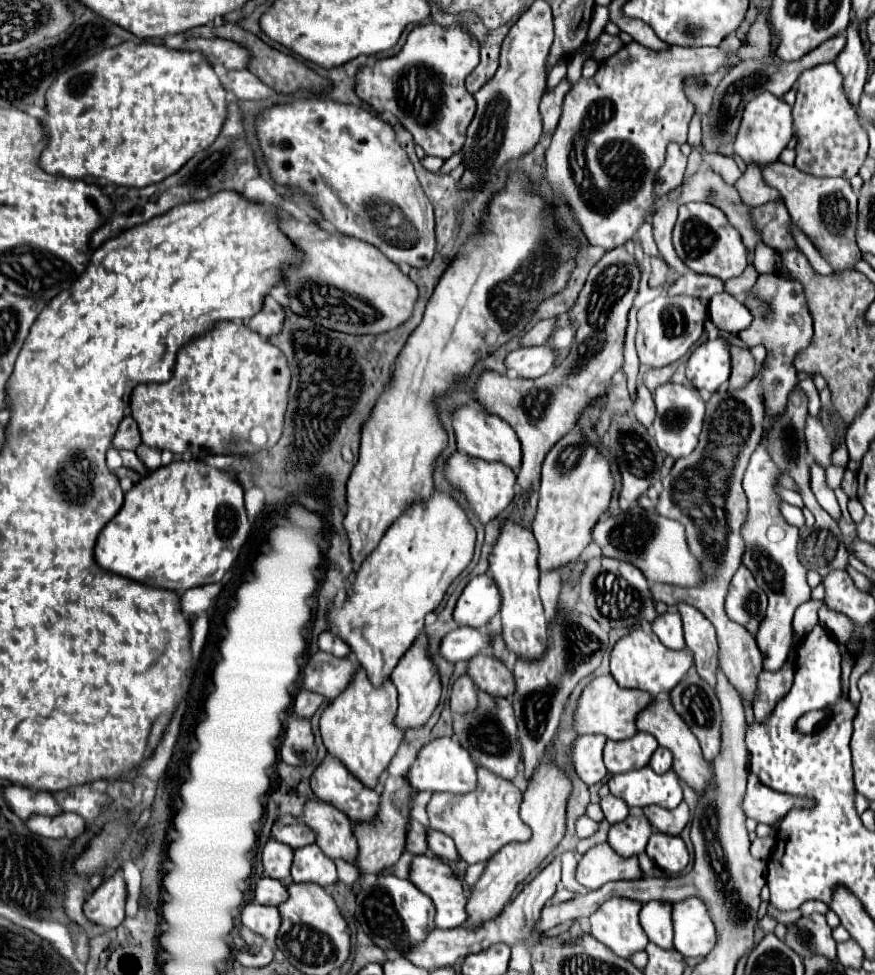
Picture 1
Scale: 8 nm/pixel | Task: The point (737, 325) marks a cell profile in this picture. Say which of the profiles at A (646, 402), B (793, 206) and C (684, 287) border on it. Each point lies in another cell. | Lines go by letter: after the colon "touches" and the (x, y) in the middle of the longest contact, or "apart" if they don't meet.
A: apart
B: apart
C: touches (714, 294)

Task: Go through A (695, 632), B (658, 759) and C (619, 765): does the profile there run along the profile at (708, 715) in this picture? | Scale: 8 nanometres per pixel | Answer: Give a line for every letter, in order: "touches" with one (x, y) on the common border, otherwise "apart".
A: touches (702, 677)
B: apart
C: apart

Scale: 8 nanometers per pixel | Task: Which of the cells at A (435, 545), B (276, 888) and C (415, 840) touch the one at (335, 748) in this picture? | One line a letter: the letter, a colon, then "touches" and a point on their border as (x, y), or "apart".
A: touches (370, 679)
B: apart
C: apart

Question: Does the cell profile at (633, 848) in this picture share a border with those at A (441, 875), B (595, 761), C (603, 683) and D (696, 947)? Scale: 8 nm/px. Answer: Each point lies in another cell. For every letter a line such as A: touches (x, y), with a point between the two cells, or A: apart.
A: apart
B: apart
C: apart
D: apart

